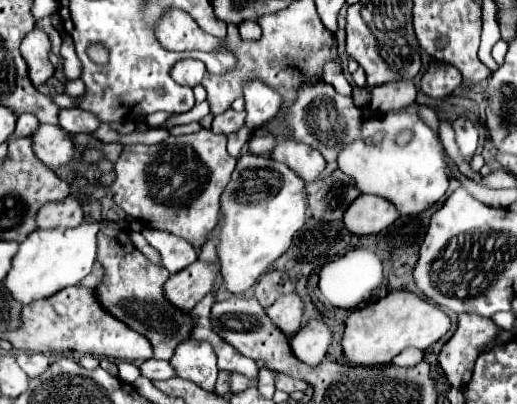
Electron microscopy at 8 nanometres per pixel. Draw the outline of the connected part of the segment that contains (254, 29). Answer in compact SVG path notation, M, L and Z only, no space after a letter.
M242 23L240 27L240 37L246 39L246 41L256 41L258 37L262 37L262 31L260 31L260 25L258 23Z

